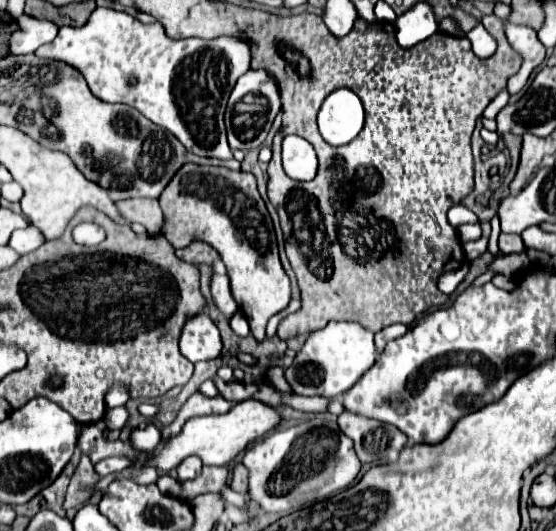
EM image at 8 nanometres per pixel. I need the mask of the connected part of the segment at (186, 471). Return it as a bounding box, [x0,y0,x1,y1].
[177,457,201,481]

